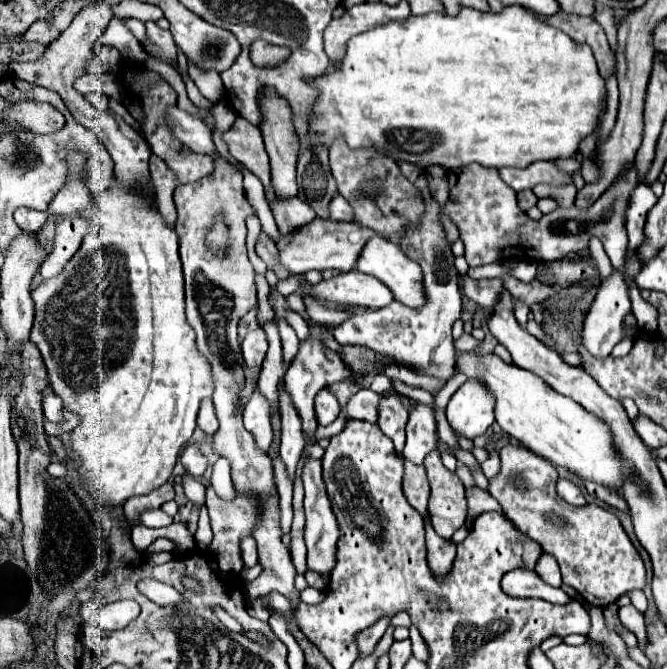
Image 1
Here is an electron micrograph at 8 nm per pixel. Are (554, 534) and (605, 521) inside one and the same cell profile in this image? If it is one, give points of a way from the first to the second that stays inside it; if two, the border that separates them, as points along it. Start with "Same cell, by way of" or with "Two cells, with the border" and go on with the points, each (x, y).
Same cell, by way of (579, 538)

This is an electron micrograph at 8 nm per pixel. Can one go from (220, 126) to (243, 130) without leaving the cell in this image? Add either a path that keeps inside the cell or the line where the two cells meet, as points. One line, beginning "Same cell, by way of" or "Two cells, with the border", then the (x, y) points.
Two cells, with the border (239, 116), (234, 121), (232, 127), (223, 134), (223, 138), (228, 144), (232, 157), (235, 157), (242, 165)

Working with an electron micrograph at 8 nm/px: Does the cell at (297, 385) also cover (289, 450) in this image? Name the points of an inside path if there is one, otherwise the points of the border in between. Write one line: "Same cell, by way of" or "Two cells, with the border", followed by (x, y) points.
Two cells, with the border (284, 387), (288, 390), (289, 398), (293, 401), (293, 408), (296, 408), (297, 412), (300, 414), (301, 424), (303, 425), (303, 430), (308, 441)

